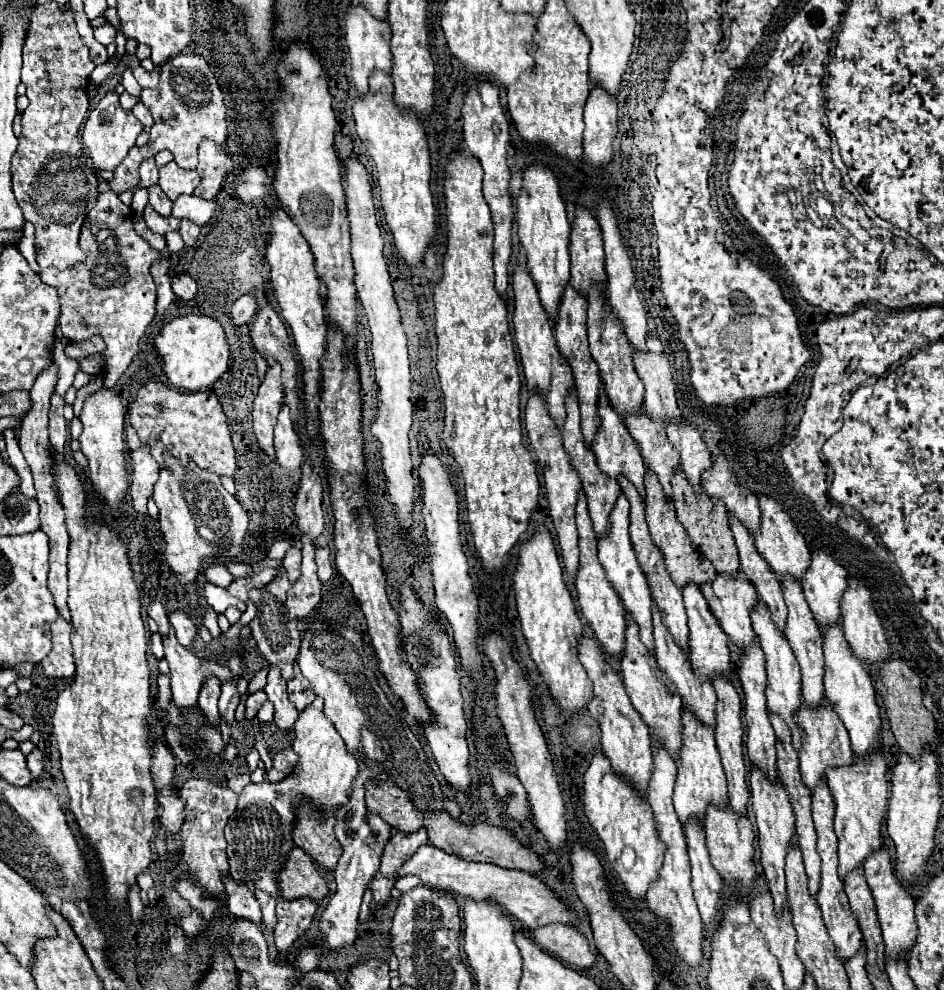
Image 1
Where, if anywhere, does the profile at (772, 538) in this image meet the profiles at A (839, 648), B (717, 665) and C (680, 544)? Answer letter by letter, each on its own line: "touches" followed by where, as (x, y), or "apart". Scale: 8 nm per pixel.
A: apart
B: apart
C: apart

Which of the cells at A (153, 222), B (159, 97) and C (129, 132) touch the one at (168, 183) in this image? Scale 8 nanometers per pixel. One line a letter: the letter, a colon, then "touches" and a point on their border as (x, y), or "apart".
A: apart
B: touches (181, 166)
C: apart

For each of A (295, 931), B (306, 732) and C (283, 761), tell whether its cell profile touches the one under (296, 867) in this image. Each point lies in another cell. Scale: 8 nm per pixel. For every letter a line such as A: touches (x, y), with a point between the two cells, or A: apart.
A: touches (300, 898)
B: touches (278, 874)
C: apart

